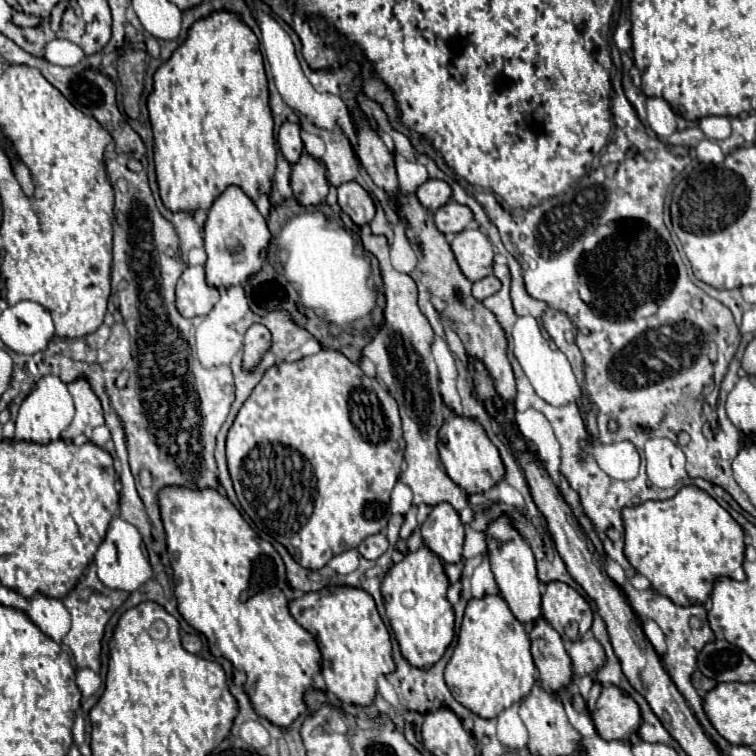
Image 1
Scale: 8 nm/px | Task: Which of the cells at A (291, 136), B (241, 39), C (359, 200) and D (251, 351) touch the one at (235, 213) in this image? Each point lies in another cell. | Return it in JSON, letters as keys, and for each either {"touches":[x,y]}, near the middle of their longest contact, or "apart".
{"A":"apart","B":{"touches":[226,188]},"C":"apart","D":"apart"}

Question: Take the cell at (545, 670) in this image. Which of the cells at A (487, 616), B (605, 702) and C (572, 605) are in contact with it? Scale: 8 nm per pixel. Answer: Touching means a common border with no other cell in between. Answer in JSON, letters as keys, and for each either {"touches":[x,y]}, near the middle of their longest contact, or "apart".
{"A":{"touches":[531,653]},"B":"apart","C":{"touches":[552,627]}}

